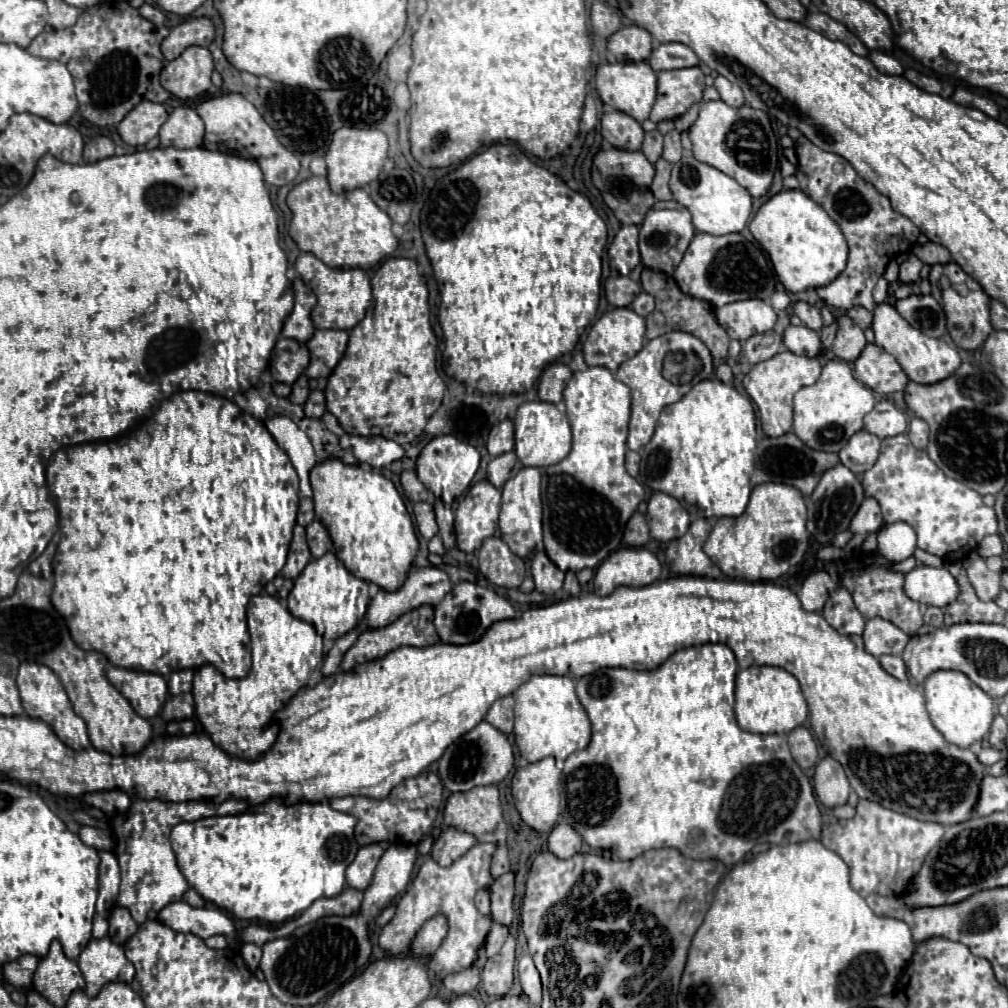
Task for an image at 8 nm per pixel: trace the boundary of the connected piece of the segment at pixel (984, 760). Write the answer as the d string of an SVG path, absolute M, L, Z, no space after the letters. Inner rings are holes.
M987 748L987 750L981 750L979 754L977 754L977 760L981 762L981 764L985 764L985 766L991 766L991 764L995 764L997 760L1001 760L1005 754L1001 752L1001 750L995 750L995 748Z

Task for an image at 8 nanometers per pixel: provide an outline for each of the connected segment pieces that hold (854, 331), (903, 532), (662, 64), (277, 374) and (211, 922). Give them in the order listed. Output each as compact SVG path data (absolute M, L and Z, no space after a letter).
M841 316L841 318L837 318L837 322L839 322L839 332L837 332L837 338L831 346L831 352L837 358L851 364L863 352L863 348L867 346L867 340L865 340L863 330L857 328L853 324L853 320L849 320L849 316Z
M905 522L885 524L877 532L879 542L879 554L887 558L889 562L901 562L915 552L915 532Z
M657 44L651 58L647 60L649 66L655 72L661 70L677 70L677 68L691 68L691 66L699 66L699 58L697 54L685 46L685 44Z
M281 338L275 346L275 360L271 364L271 374L277 382L293 384L309 366L309 348L297 340Z
M183 900L168 904L158 913L158 919L177 932L193 932L207 940L211 934L223 934L231 940L239 938L239 930L233 920L217 908L193 908Z

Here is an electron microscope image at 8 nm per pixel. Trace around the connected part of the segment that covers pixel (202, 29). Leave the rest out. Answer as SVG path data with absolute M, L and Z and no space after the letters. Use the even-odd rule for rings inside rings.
M191 18L171 30L161 44L161 52L167 60L175 60L189 46L209 46L213 36L215 28L209 18Z

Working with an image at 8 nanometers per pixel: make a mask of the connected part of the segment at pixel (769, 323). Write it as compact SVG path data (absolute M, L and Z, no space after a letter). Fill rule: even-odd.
M741 300L715 310L717 322L735 340L747 340L753 334L767 332L777 322L775 310L763 300Z

